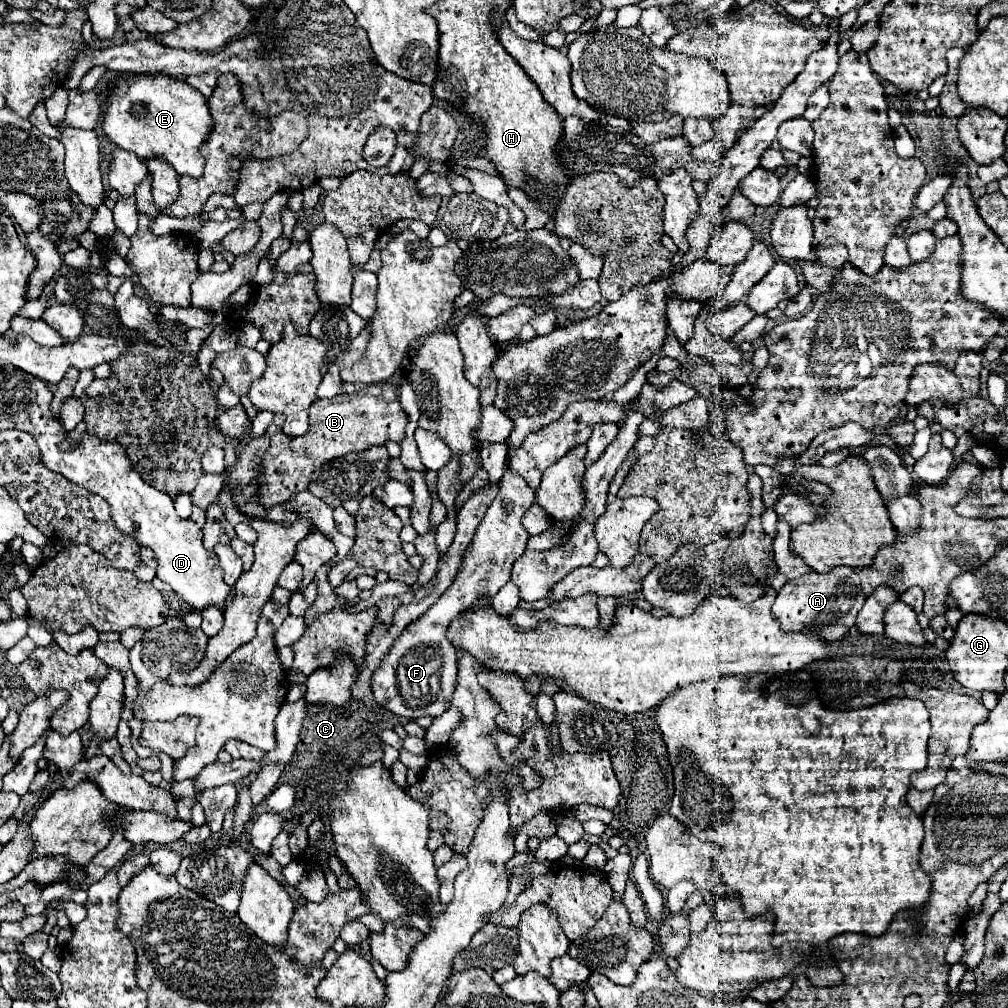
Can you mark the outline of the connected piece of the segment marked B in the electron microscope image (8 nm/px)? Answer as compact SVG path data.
M377 383L361 387L353 395L318 399L309 409L309 433L303 437L287 437L279 427L270 425L266 431L270 439L269 449L261 459L261 505L271 507L277 503L285 503L295 493L305 491L315 469L331 459L347 453L361 453L389 441L401 443L405 439L409 417L399 403L397 389L399 387L391 383Z

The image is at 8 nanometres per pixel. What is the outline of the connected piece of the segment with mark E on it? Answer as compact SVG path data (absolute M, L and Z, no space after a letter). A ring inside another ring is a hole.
M165 75L119 77L109 85L103 129L117 147L135 153L141 159L165 157L179 175L199 179L205 167L201 145L213 131L213 117L207 99L183 81Z

